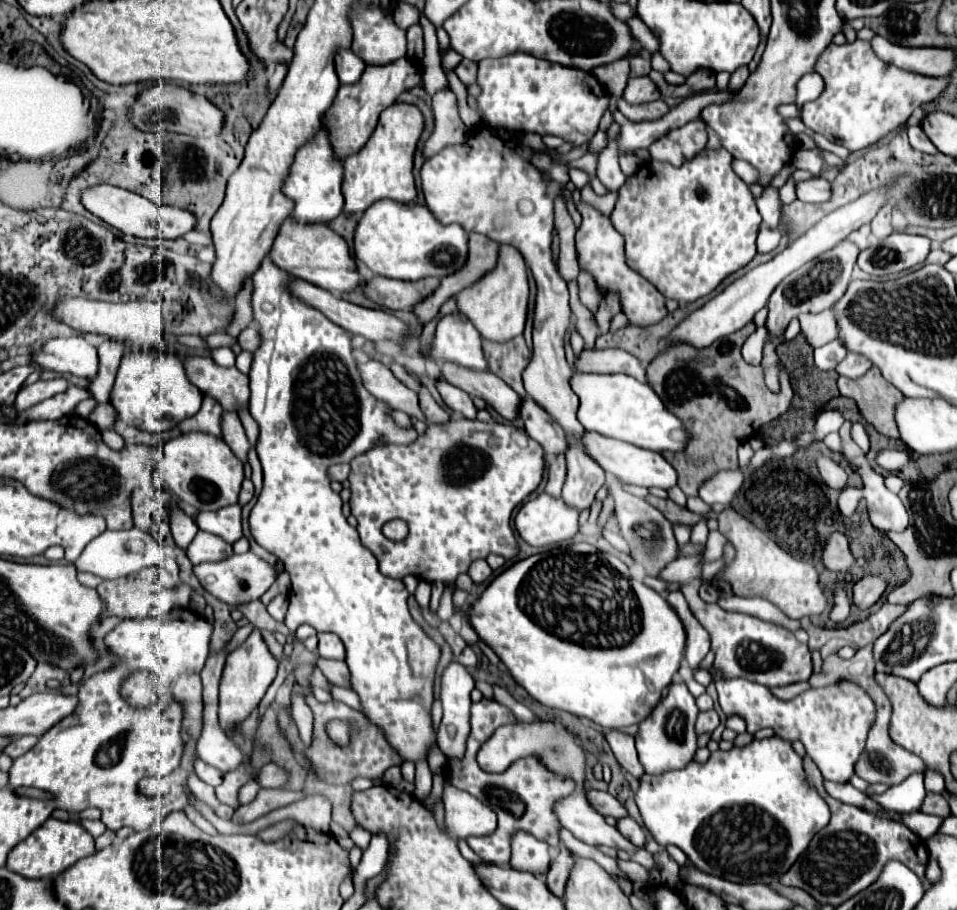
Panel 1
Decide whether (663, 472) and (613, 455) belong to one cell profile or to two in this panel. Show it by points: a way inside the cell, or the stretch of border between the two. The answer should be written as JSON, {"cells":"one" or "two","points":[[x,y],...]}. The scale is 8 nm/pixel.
{"cells":"one","points":[[659,477]]}

